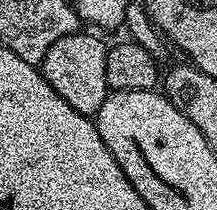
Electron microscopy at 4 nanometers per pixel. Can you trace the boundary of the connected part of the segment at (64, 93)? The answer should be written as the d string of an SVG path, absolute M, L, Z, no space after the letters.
M78 30L71 35L64 35L51 46L44 56L41 69L48 84L72 109L79 110L88 116L96 115L99 106L108 96L106 86L106 54L107 44L97 38L96 33L91 34Z

